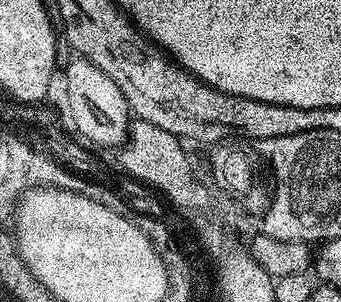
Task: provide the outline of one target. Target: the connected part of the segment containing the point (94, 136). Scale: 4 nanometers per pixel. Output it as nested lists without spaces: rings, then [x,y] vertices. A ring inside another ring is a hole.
[[[78,57],[72,60],[67,67],[67,107],[71,110],[71,119],[75,122],[76,129],[84,135],[82,138],[88,144],[96,148],[118,148],[126,140],[133,119],[121,89],[117,89],[112,79],[105,77],[105,73],[101,73],[101,69],[97,69],[97,65],[89,60]]]

